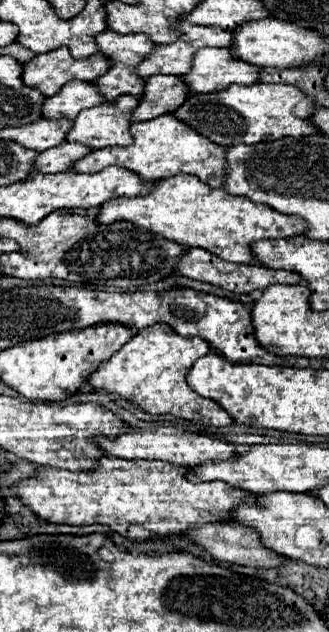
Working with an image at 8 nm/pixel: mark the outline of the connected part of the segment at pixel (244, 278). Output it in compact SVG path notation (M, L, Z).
M190 248L176 266L176 272L192 278L192 280L200 280L200 282L208 282L214 286L220 286L224 290L236 292L236 294L250 294L254 290L266 290L272 284L302 284L302 276L290 270L272 270L266 266L252 266L252 264L234 264L234 262L226 262L214 254L210 254L204 248Z

